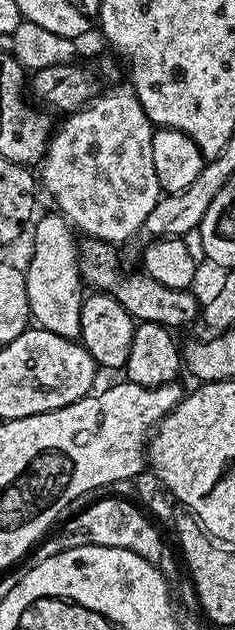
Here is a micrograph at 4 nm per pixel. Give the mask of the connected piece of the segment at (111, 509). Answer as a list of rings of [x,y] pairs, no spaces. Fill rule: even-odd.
[[[117,496],[100,499],[74,516],[64,519],[62,524],[63,528],[54,529],[55,536],[54,532],[48,535],[30,553],[31,564],[40,564],[45,562],[45,558],[53,558],[77,546],[113,546],[121,550],[133,550],[133,554],[141,554],[141,558],[153,565],[158,565],[163,556],[164,533],[157,527],[155,520],[138,503],[130,499],[120,499]]]

